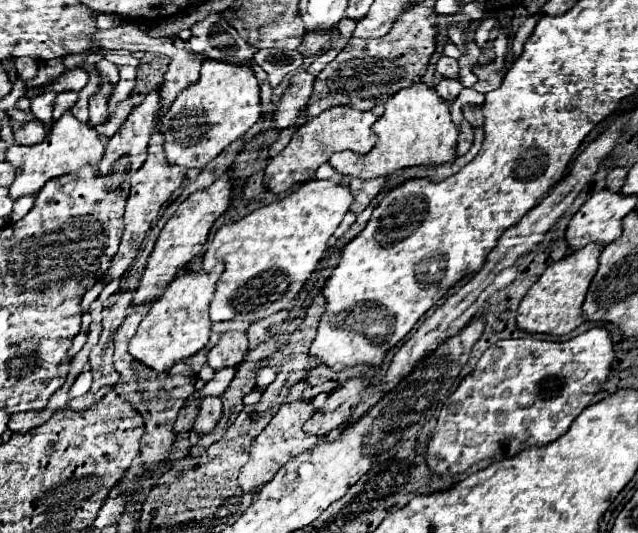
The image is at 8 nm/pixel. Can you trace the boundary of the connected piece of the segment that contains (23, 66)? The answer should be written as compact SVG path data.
M20 57L20 59L16 59L16 69L18 69L18 77L20 79L30 81L32 77L36 77L38 63L32 63L30 57Z

